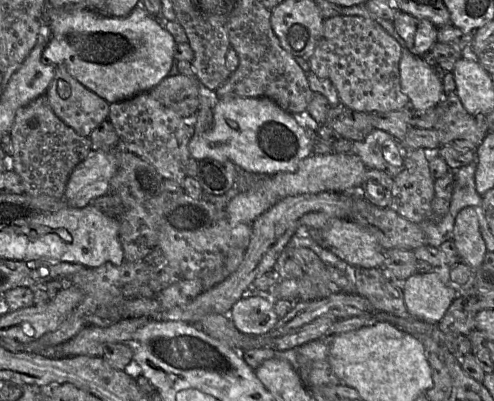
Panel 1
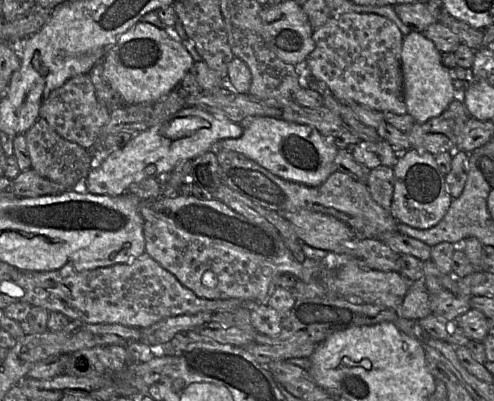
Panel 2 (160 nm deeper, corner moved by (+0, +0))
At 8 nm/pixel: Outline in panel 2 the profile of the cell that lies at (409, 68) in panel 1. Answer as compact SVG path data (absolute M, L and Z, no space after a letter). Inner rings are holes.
M412 31L404 36L401 66L404 81L404 99L407 113L417 123L440 115L458 95L450 71L441 62L442 53L424 34Z

